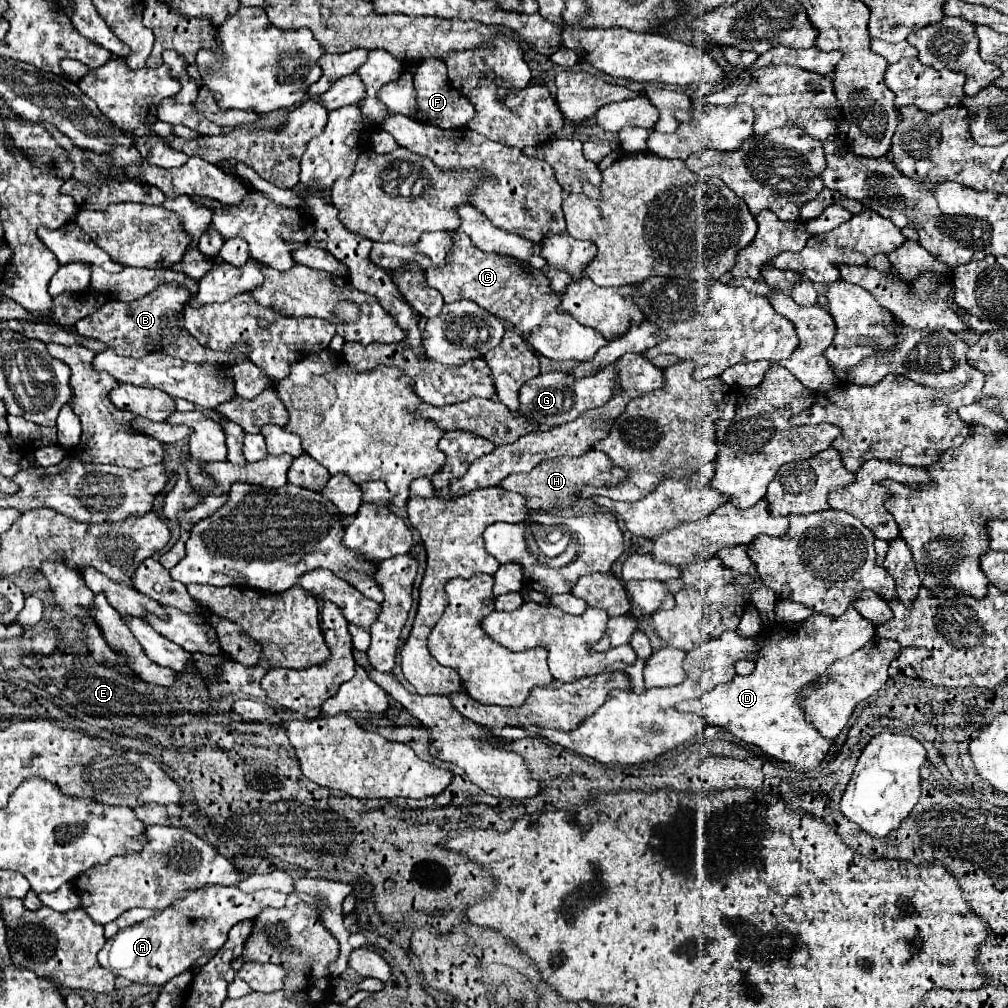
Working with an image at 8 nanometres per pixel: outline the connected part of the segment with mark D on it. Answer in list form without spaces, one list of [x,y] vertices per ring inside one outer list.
[[[850,606],[842,616],[810,616],[802,622],[774,626],[767,635],[762,645],[762,658],[758,658],[752,674],[734,676],[730,682],[718,684],[708,692],[716,694],[716,698],[704,696],[704,704],[702,698],[698,698],[680,702],[676,710],[704,716],[710,724],[714,720],[716,726],[722,726],[734,738],[762,748],[764,754],[802,770],[812,770],[828,756],[830,742],[806,722],[798,704],[800,688],[820,678],[834,660],[862,648],[874,636],[874,624]]]

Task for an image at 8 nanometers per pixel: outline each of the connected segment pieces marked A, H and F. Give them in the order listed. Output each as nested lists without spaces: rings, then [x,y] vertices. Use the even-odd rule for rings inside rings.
[[[204,886],[198,890],[184,890],[180,894],[180,898],[174,900],[158,916],[150,918],[148,922],[138,922],[134,926],[128,926],[124,930],[120,930],[116,936],[108,938],[104,948],[98,952],[98,962],[102,968],[110,970],[112,974],[122,976],[122,978],[136,982],[136,984],[150,984],[150,986],[166,984],[170,978],[192,968],[198,958],[220,950],[234,924],[238,924],[242,920],[256,918],[258,912],[266,906],[282,908],[282,906],[286,906],[286,898],[288,898],[286,894],[276,892],[276,890],[256,890],[252,894],[246,894],[238,886]]]
[[[590,450],[582,456],[558,456],[558,458],[548,458],[538,462],[538,466],[534,466],[534,470],[530,472],[522,472],[522,474],[510,474],[508,478],[504,478],[498,486],[508,490],[508,492],[516,492],[522,494],[526,498],[526,506],[534,508],[534,510],[548,510],[554,504],[562,504],[562,506],[570,506],[576,498],[576,492],[582,486],[616,486],[626,474],[622,474],[620,468],[614,468],[610,458],[598,450]]]
[[[428,58],[426,62],[418,64],[418,72],[414,74],[414,90],[416,90],[416,112],[412,114],[412,118],[416,122],[432,124],[444,130],[458,130],[464,128],[476,114],[470,100],[450,84],[442,60]]]

